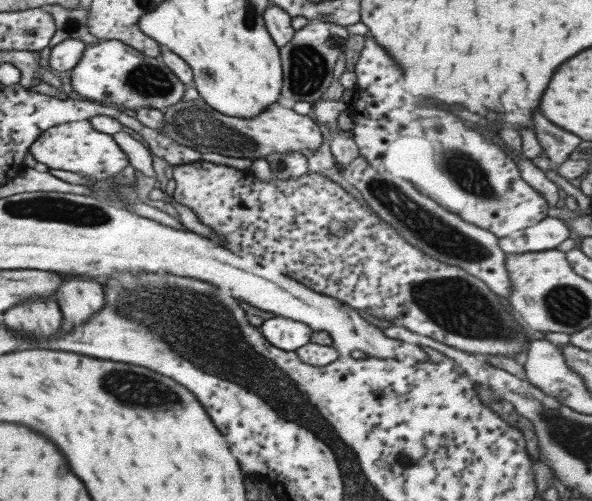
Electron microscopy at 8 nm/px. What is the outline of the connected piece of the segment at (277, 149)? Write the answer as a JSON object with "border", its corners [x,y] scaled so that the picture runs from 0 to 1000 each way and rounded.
{"border":[[[340,196],[302,200],[275,220],[270,267],[302,289],[321,293],[333,305],[370,305],[380,313],[410,313],[427,321],[434,315],[481,303],[530,301],[542,287],[542,261],[535,246],[519,230],[505,230],[473,212],[468,200],[424,236],[377,230],[353,214]]]}

